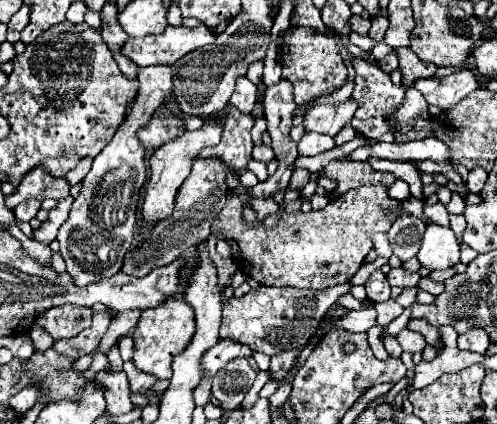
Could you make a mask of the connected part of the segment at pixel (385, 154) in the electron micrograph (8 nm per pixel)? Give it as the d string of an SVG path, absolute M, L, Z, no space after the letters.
M425 137L405 143L377 143L373 147L359 147L347 159L367 161L369 157L391 159L391 161L433 161L437 165L449 165L449 145L437 137Z

